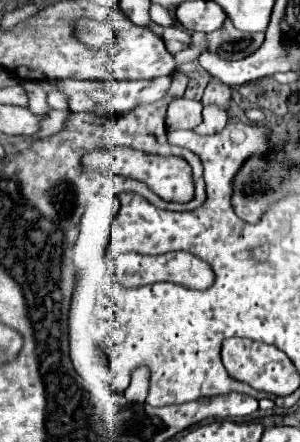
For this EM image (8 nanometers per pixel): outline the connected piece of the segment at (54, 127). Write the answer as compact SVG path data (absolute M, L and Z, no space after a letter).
M50 111L48 117L40 121L41 127L37 137L46 138L62 131L66 127L66 117L68 117L68 111L66 113L54 113L54 111Z

